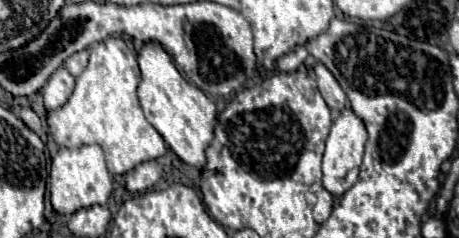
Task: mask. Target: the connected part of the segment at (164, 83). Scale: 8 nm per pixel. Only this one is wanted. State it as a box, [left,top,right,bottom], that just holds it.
[138,42,216,168]

